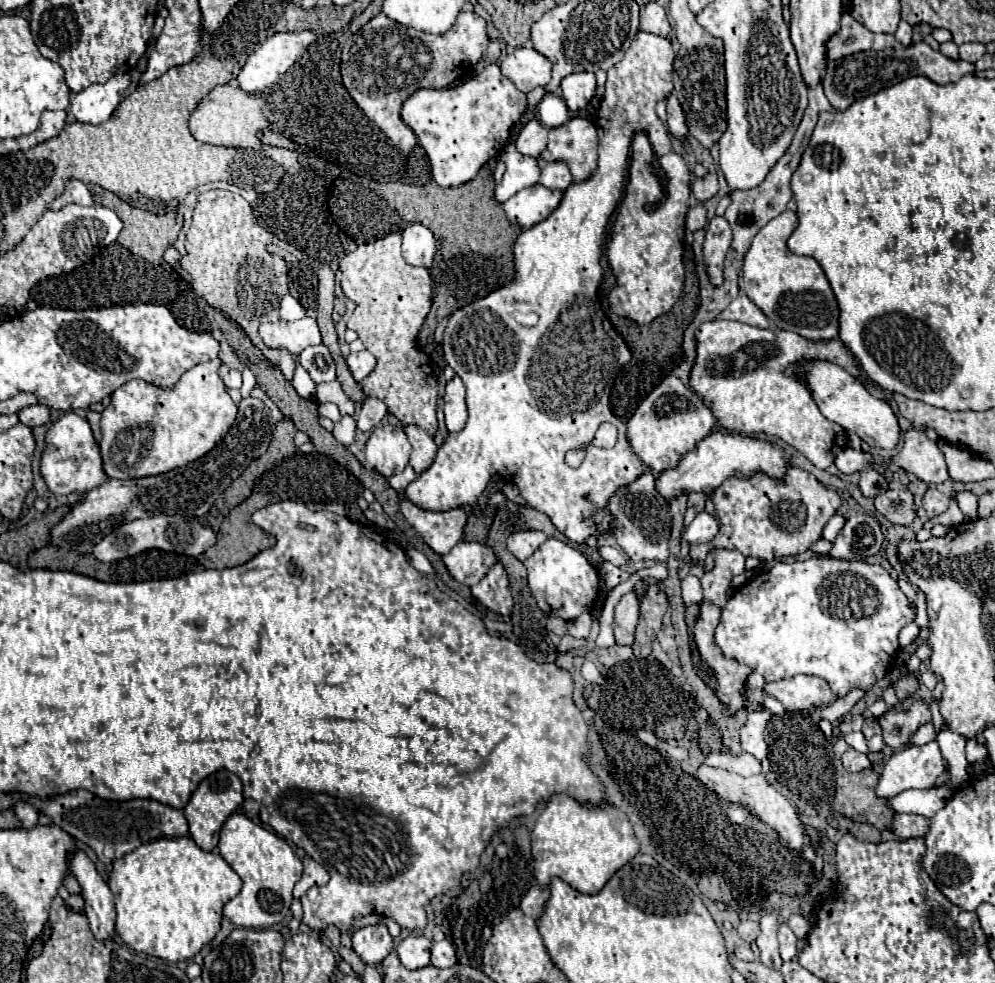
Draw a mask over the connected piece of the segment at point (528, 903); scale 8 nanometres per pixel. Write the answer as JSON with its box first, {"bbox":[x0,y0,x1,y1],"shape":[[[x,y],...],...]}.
{"bbox":[520,885,548,919],"shape":[[[534,885],[520,901],[520,909],[532,917],[532,919],[538,919],[540,913],[542,913],[542,907],[548,899],[548,889],[546,887],[540,887],[540,885]]]}

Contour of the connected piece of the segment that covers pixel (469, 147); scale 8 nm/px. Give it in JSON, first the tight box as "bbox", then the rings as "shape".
{"bbox":[402,65,524,187],"shape":[[[488,65],[484,67],[482,73],[476,77],[468,79],[462,85],[448,87],[448,89],[418,89],[412,93],[402,107],[402,119],[408,127],[414,129],[420,145],[426,149],[430,165],[436,169],[436,183],[440,187],[456,187],[462,185],[478,175],[482,165],[496,157],[500,149],[508,143],[510,137],[510,127],[520,121],[524,113],[524,93],[514,87],[512,81],[508,81],[498,65]]]}

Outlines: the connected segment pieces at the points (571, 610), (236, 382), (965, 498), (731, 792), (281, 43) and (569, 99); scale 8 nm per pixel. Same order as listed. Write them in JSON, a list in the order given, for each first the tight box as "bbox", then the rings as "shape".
[{"bbox":[524,539,600,621],"shape":[[[546,539],[532,557],[524,561],[528,569],[528,585],[538,601],[538,607],[548,615],[558,615],[566,621],[576,619],[584,609],[588,609],[596,597],[600,583],[598,571],[586,561],[582,553],[568,547],[562,541]]]},{"bbox":[220,365,242,389],"shape":[[[226,365],[220,367],[220,379],[224,381],[226,387],[232,387],[232,389],[240,389],[240,385],[242,385],[242,373],[238,369],[230,369]]]},{"bbox":[960,491,978,521],"shape":[[[970,491],[960,493],[960,509],[964,513],[964,521],[978,519],[978,497]]]},{"bbox":[696,758,804,851],"shape":[[[768,758],[762,761],[762,771],[756,777],[750,777],[750,779],[744,779],[740,775],[734,775],[734,773],[728,773],[724,769],[718,769],[718,767],[704,767],[700,765],[698,771],[696,771],[696,777],[708,787],[712,789],[720,799],[728,801],[728,803],[740,803],[742,807],[746,807],[754,817],[758,817],[760,821],[764,821],[770,829],[774,829],[780,839],[784,839],[788,843],[788,847],[792,851],[802,851],[804,847],[804,835],[802,835],[802,829],[800,829],[800,821],[798,821],[798,815],[794,811],[794,807],[774,789],[774,785],[770,782],[769,774],[771,773],[771,764]]]},{"bbox":[236,31,316,93],"shape":[[[312,31],[302,33],[276,33],[266,43],[262,43],[244,63],[236,81],[246,93],[270,87],[294,65],[294,61],[306,51],[306,47],[316,41]]]},{"bbox":[560,73,596,113],"shape":[[[572,73],[560,83],[564,91],[564,101],[572,113],[586,107],[596,93],[596,77],[594,73]]]}]

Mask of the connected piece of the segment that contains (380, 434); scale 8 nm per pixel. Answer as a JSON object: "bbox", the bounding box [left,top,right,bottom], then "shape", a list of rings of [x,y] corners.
{"bbox":[366,423,410,477],"shape":[[[400,423],[378,425],[366,441],[366,461],[384,477],[392,477],[408,465],[410,443]]]}

